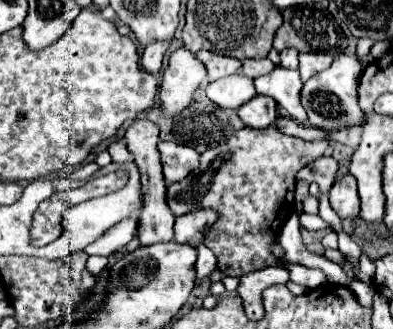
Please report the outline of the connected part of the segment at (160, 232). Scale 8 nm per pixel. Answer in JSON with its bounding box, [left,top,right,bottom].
[125,119,175,245]

